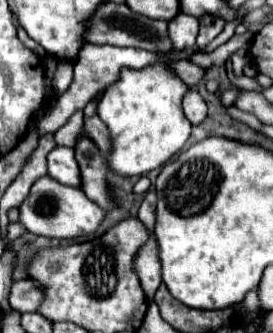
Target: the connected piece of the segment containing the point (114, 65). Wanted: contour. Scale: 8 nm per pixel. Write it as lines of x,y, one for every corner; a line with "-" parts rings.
84,42
82,50
78,54
78,60
74,62
74,80
70,84
70,88
58,96
54,108
48,112
48,116
44,114
38,120
38,134
48,134
48,132
56,132
60,126
66,124
66,120
74,114
74,110
82,110
98,92
106,90
112,82
118,80
118,72
122,66
130,66
130,68
144,68
152,62
156,62
156,54
150,54
148,50
130,50
130,48
120,48
120,46
98,46
98,44
90,44

